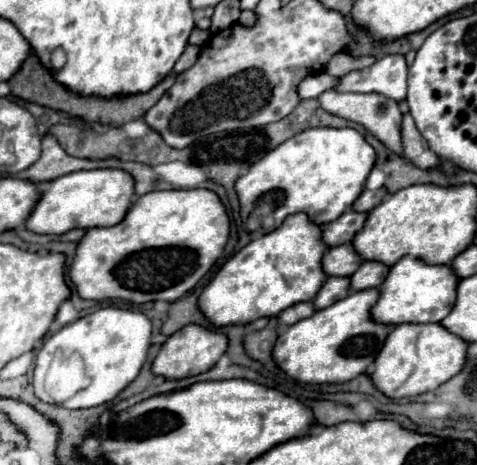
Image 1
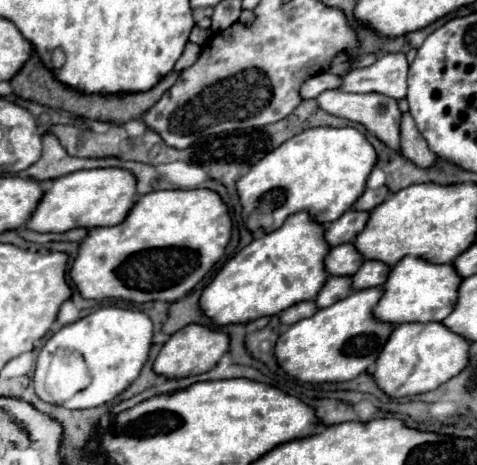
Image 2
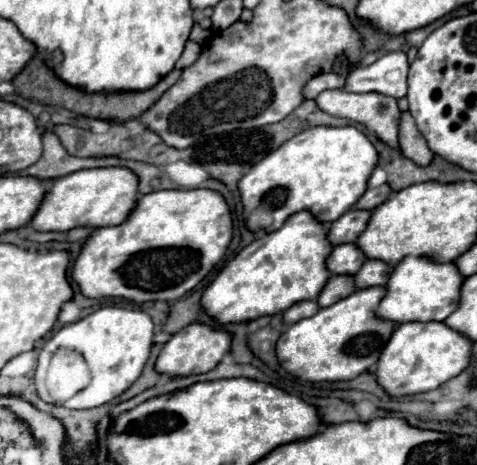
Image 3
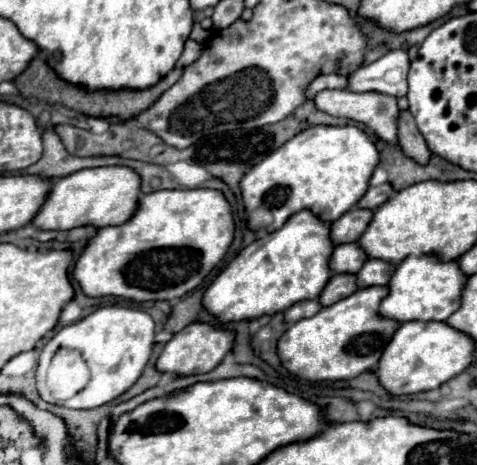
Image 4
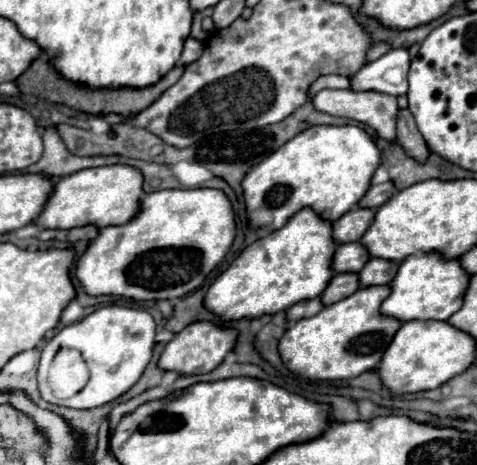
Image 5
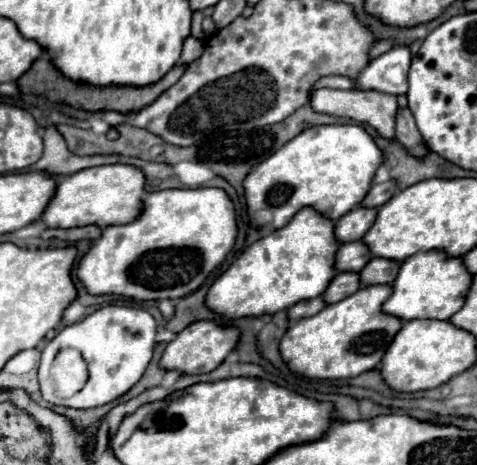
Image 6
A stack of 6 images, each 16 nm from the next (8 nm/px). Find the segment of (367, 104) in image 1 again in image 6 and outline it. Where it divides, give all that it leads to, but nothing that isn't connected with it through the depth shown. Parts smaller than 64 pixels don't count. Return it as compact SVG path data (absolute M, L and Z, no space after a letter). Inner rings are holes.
M320 88L312 92L310 96L310 106L314 112L322 114L332 114L332 116L342 116L350 118L356 122L370 124L376 128L382 136L392 136L394 138L394 118L396 118L396 96L376 92L376 90L332 90L332 88Z

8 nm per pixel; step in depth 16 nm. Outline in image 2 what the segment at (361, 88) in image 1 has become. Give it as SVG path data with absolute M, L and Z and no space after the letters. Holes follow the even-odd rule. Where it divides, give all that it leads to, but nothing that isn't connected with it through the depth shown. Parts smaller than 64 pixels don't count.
M394 52L378 58L368 68L350 70L344 76L344 84L340 90L344 92L378 92L390 98L404 98L406 96L406 76L408 76L408 62L406 54Z

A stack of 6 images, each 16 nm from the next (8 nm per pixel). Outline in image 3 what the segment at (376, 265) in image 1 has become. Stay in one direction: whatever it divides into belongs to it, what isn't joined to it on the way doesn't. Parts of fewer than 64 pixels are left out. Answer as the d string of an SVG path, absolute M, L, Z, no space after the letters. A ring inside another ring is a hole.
M366 260L364 266L358 270L356 288L370 288L370 286L384 286L388 276L392 274L392 264L384 264L382 260ZM386 270L386 274L384 274Z

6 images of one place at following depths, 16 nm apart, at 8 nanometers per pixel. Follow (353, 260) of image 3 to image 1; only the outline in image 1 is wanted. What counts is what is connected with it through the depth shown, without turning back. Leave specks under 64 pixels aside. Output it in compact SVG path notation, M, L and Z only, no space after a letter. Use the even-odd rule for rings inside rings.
M342 244L336 248L330 248L322 260L324 272L328 276L352 276L356 268L360 268L362 258L360 254L352 248L352 244Z

